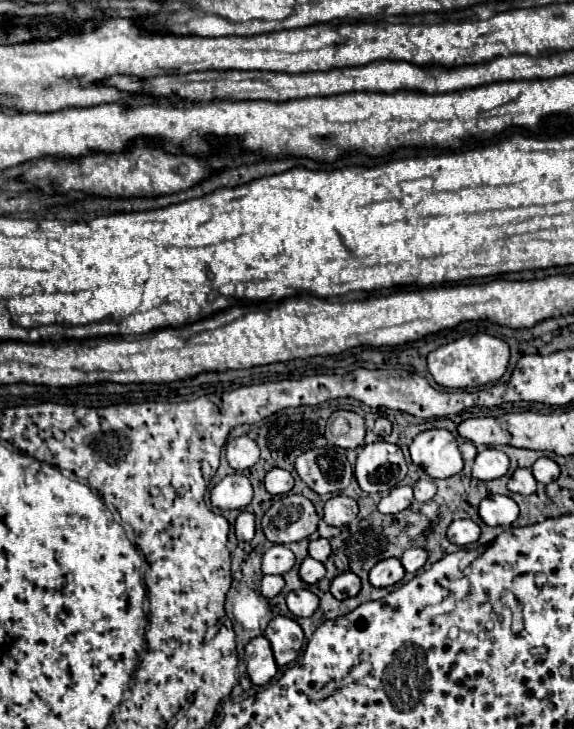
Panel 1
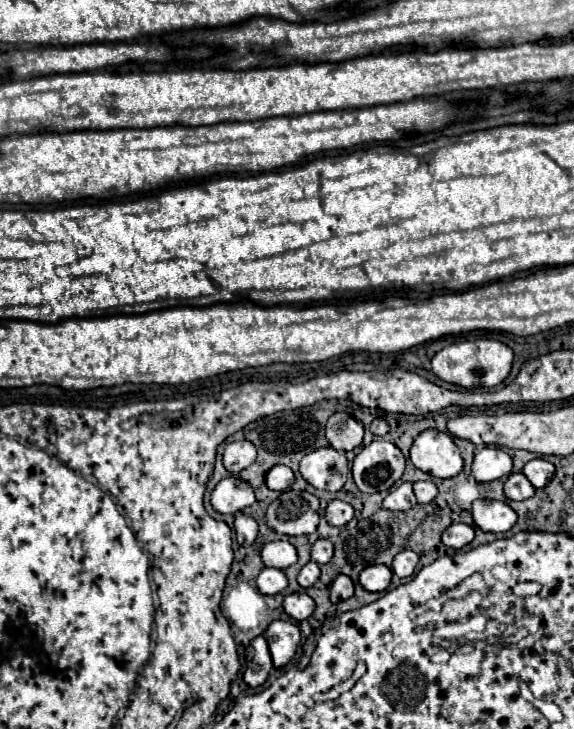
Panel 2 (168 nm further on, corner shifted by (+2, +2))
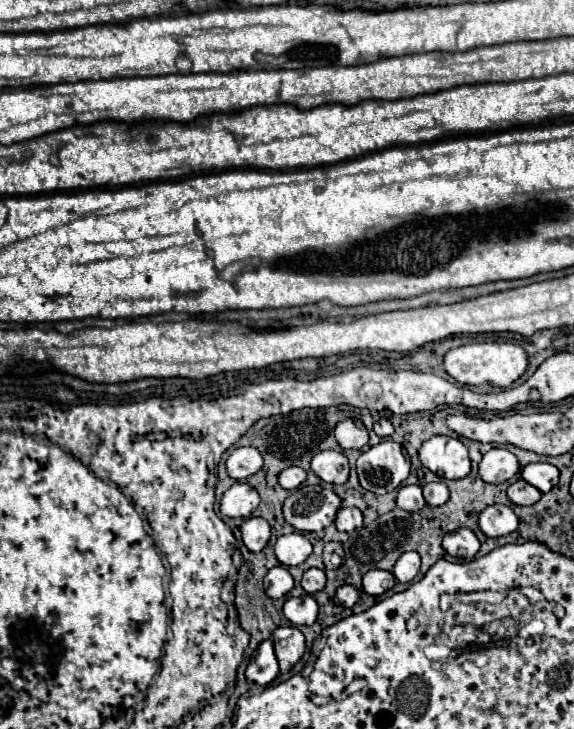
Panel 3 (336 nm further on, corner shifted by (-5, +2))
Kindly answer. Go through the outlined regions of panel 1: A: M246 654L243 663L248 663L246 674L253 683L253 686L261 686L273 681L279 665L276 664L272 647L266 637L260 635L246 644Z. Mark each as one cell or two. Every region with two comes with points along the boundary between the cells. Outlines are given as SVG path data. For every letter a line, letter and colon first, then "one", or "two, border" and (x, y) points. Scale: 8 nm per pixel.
A: one

